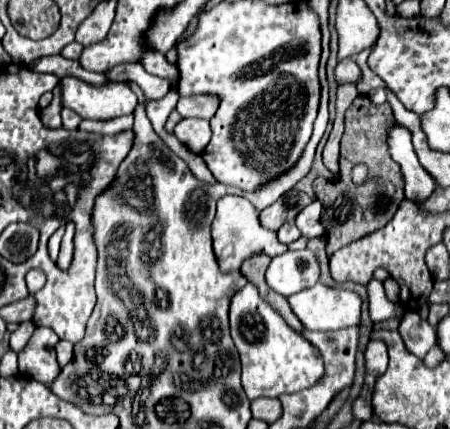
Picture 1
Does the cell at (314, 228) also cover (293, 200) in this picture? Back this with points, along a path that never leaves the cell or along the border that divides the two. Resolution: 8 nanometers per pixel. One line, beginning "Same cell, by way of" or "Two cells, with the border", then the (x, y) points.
Two cells, with the border (294, 221), (295, 218), (298, 216), (298, 213), (300, 213), (300, 211), (302, 211), (302, 209), (304, 209), (305, 206), (311, 205), (315, 200)

